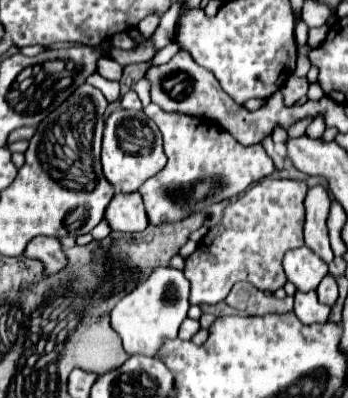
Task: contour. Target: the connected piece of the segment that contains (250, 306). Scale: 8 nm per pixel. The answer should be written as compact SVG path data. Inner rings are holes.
M235 283L225 303L241 311L243 315L287 313L293 310L294 295L275 299L275 297L267 297L263 291L255 289L251 283Z

